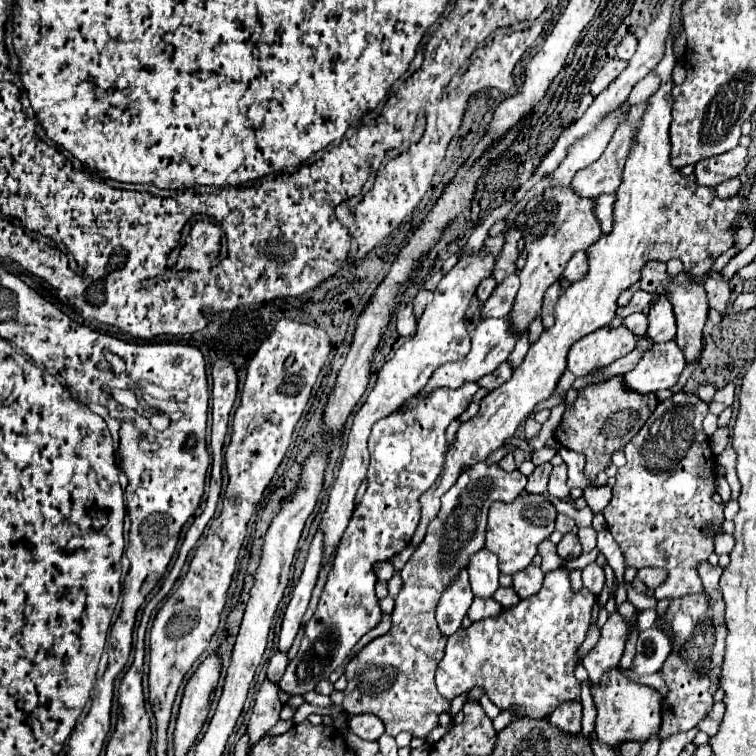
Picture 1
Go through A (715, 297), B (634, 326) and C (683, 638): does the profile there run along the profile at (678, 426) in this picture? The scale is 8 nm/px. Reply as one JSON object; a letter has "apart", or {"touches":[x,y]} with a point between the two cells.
{"A":"apart","B":"apart","C":{"touches":[687,594]}}

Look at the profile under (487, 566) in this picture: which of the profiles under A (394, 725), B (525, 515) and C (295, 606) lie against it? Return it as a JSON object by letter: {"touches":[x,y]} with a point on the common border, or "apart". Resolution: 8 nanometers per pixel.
{"A":{"touches":[471,554]},"B":{"touches":[496,556]},"C":"apart"}

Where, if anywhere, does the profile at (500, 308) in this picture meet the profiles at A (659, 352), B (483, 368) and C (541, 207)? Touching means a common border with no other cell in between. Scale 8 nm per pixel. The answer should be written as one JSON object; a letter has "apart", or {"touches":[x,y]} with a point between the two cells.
{"A":"apart","B":{"touches":[495,317]},"C":{"touches":[515,295]}}

